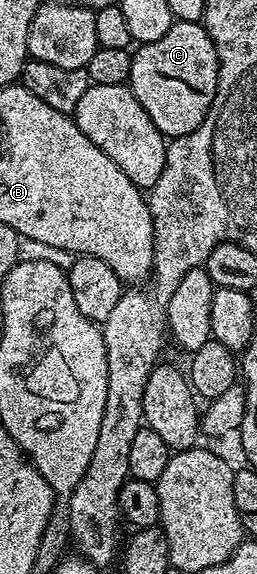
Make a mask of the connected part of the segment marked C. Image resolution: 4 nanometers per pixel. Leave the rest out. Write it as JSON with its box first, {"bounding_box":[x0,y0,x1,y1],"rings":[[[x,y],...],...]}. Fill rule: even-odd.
{"bounding_box":[131,21,219,139],"rings":[[[175,21],[153,43],[139,45],[131,53],[131,80],[133,95],[149,111],[149,119],[163,136],[174,139],[189,135],[201,127],[217,95],[219,56],[207,29],[198,21]]]}

